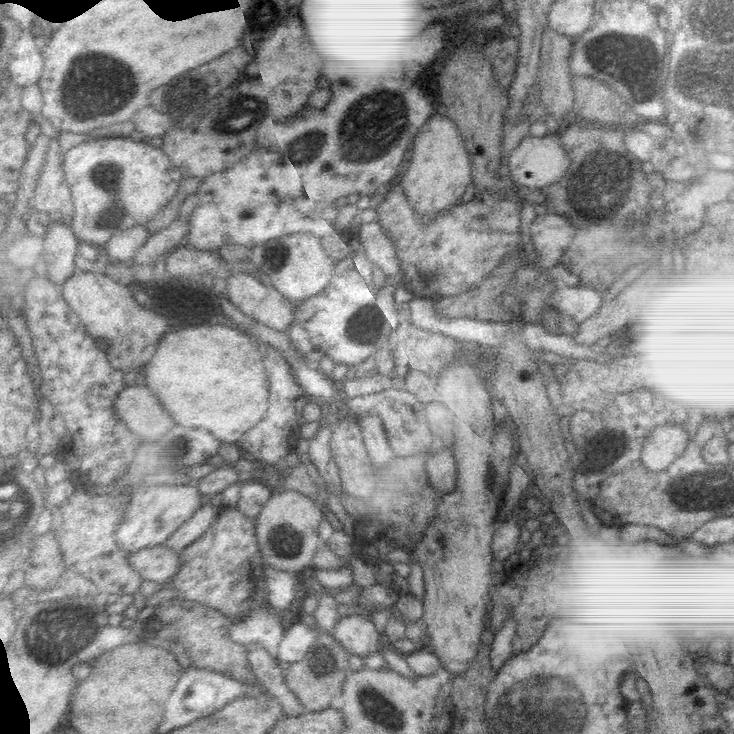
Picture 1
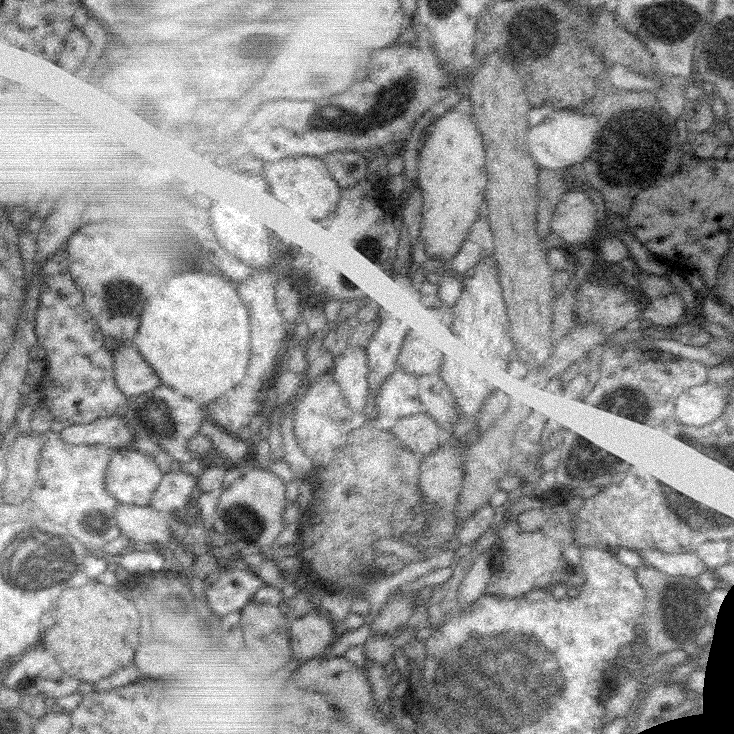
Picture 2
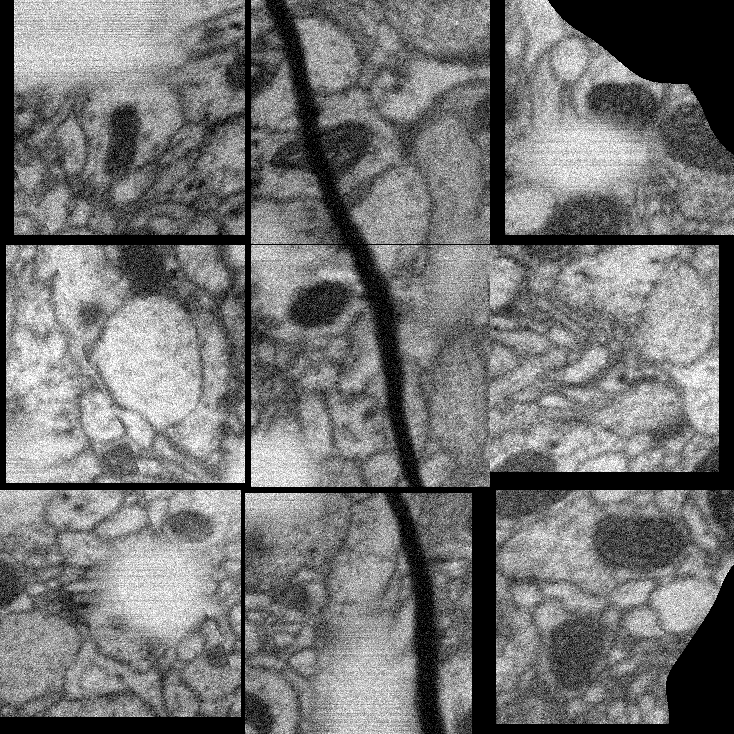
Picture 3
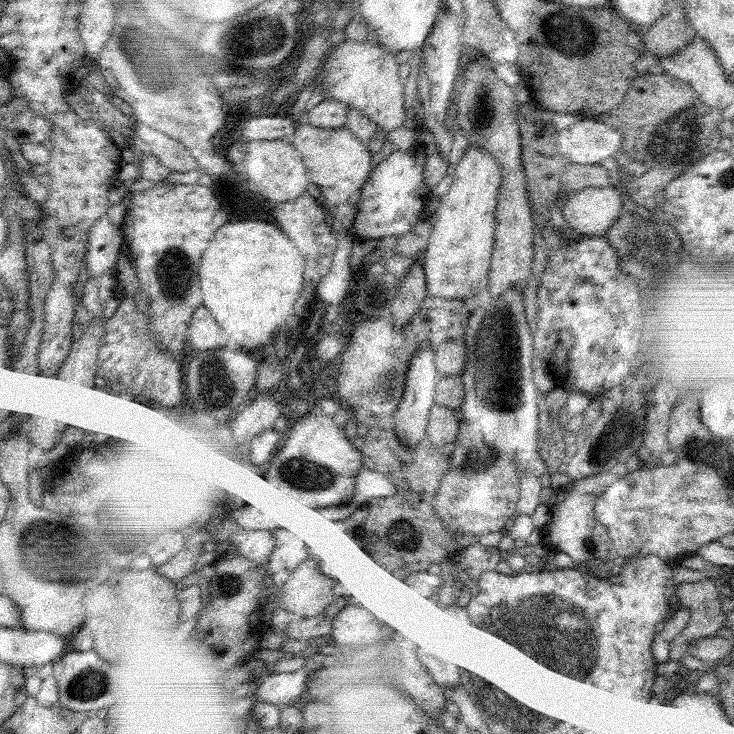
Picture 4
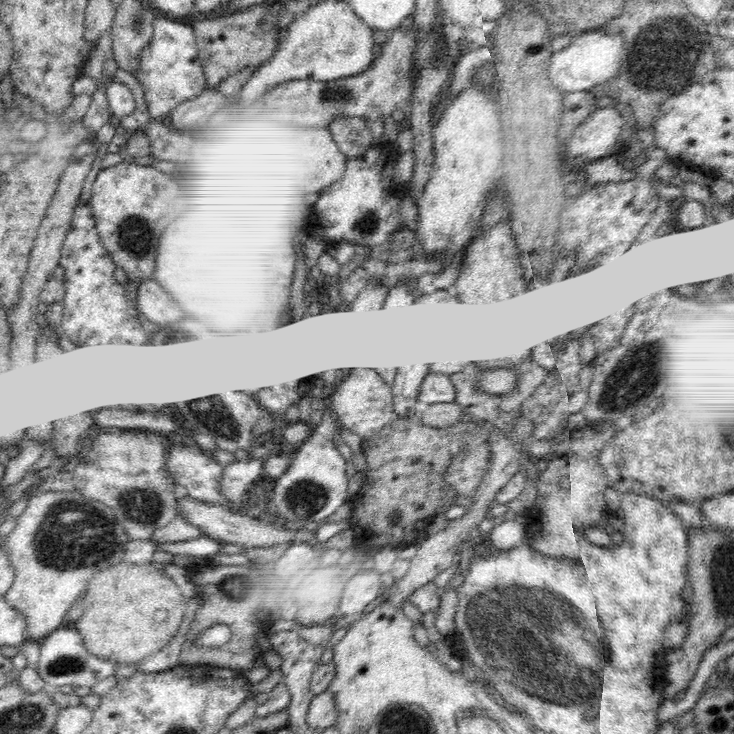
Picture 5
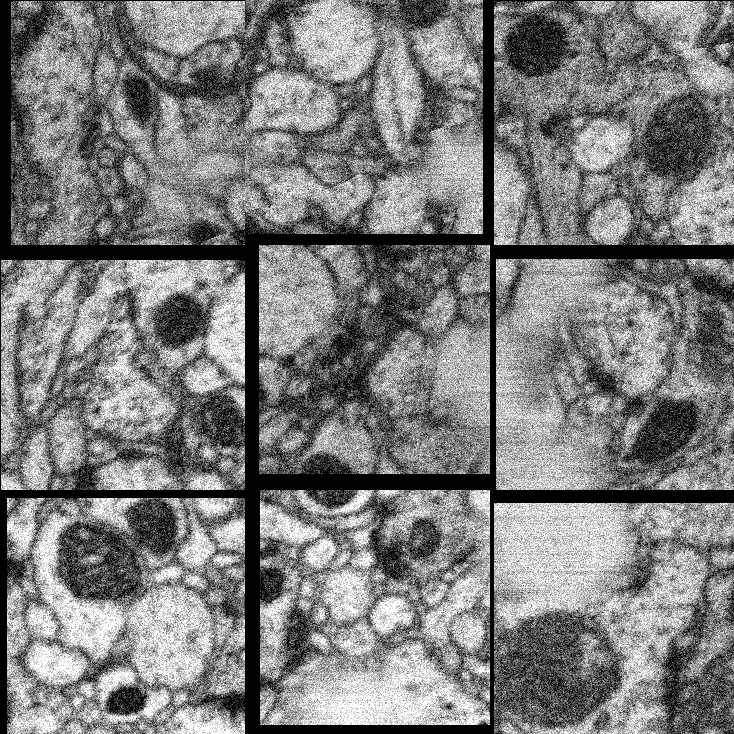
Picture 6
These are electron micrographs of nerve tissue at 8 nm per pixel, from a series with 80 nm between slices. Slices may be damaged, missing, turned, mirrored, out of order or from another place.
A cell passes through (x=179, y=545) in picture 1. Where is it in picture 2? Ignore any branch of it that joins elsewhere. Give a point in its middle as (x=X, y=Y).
(x=175, y=488)

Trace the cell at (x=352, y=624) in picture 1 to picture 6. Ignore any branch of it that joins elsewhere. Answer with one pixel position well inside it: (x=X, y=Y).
(x=392, y=612)

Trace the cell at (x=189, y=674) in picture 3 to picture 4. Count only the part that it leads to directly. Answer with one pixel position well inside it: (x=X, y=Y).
(x=306, y=593)

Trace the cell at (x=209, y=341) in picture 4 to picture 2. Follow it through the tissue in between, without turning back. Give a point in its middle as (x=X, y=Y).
(x=133, y=377)

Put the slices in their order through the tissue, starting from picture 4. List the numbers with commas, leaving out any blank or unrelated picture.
4, 6, 5, 2, 3, 1

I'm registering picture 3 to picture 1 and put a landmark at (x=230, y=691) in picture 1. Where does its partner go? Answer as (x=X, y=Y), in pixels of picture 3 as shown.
(x=120, y=680)

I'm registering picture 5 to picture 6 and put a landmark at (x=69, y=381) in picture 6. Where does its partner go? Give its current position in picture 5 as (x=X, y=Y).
(x=41, y=293)

